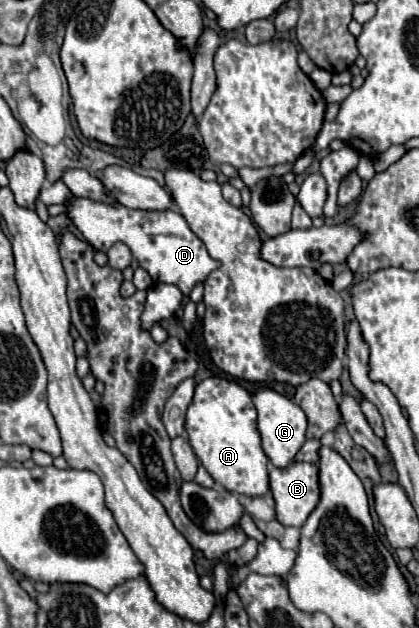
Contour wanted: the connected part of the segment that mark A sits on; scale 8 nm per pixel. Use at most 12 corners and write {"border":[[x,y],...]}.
{"border":[[233,380],[197,384],[191,448],[217,484],[269,492],[251,394]]}

